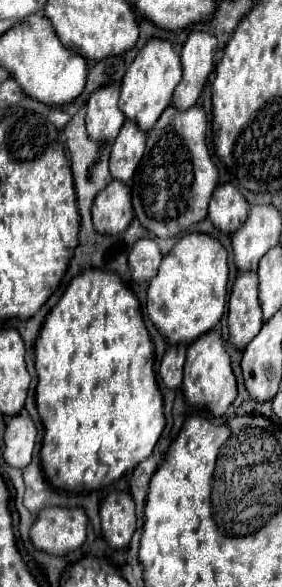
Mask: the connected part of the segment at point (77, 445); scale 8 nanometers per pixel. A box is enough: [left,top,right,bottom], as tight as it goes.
[34,270,166,492]

